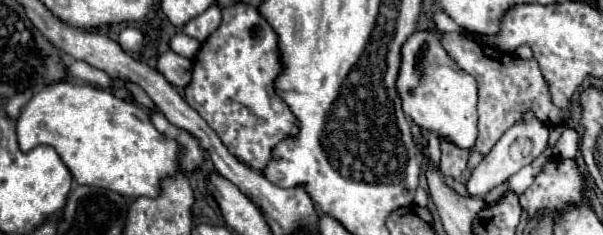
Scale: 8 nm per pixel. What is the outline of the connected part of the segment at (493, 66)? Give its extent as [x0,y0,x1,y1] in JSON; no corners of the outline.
[439,33,569,177]

